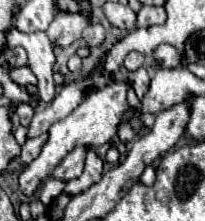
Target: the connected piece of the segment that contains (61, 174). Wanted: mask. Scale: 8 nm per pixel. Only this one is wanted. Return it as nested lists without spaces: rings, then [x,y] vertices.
[[[77,146],[75,150],[71,150],[71,152],[65,156],[65,160],[53,170],[53,178],[63,180],[63,182],[69,182],[69,180],[77,178],[77,176],[83,172],[85,152],[87,152],[87,148],[81,148],[81,146]]]

